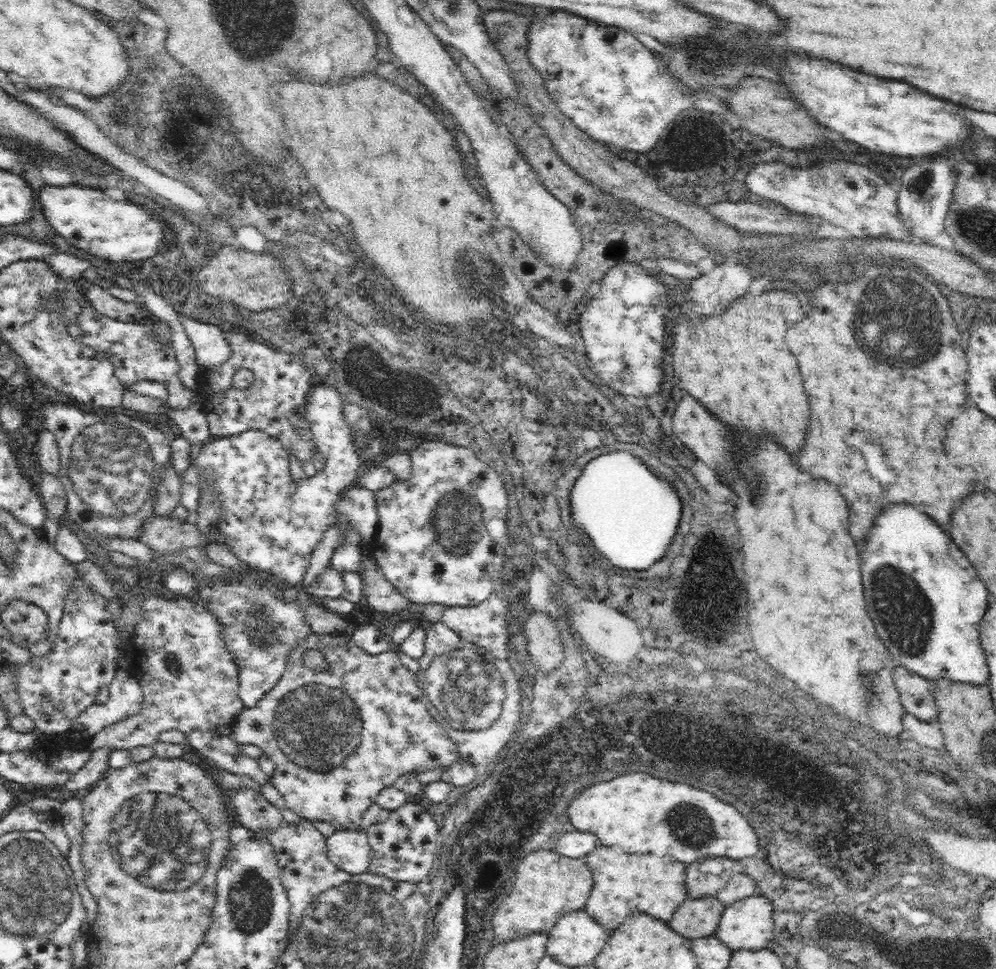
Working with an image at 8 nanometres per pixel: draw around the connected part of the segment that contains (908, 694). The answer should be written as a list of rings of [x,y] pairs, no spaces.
[[[904,667],[896,668],[895,677],[907,714],[915,716],[920,722],[934,722],[939,718],[936,683]]]

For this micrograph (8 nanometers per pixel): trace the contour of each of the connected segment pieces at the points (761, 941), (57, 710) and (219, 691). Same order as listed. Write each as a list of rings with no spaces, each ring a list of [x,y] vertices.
[[[743,898],[724,908],[715,935],[731,952],[762,950],[772,936],[771,916],[767,898]]]
[[[84,578],[75,579],[65,594],[63,604],[58,645],[44,659],[38,661],[33,657],[29,664],[18,666],[21,672],[20,702],[23,703],[24,712],[34,720],[36,728],[47,736],[62,736],[72,728],[77,716],[94,704],[94,698],[100,693],[100,689],[108,687],[115,680],[120,660],[117,618],[100,594],[95,591],[92,583]]]
[[[159,596],[141,597],[142,609],[146,611],[147,621],[140,622],[136,628],[136,635],[132,639],[134,646],[142,652],[138,658],[140,682],[142,683],[143,707],[130,718],[105,726],[95,732],[88,740],[86,749],[97,750],[99,746],[112,745],[116,749],[132,749],[136,746],[153,746],[161,732],[176,730],[183,737],[184,742],[193,749],[208,757],[224,773],[251,778],[261,787],[271,782],[271,776],[262,772],[260,762],[250,758],[244,752],[242,743],[236,740],[235,724],[240,713],[246,708],[246,703],[239,695],[239,681],[236,665],[228,651],[225,650],[220,625],[210,617],[208,610],[198,601],[192,603],[188,598],[182,600],[166,599]]]

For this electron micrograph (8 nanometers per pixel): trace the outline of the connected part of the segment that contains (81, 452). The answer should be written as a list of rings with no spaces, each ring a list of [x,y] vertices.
[[[46,400],[38,402],[38,406],[45,428],[55,435],[58,443],[59,467],[56,475],[66,491],[67,514],[80,526],[80,530],[84,530],[101,546],[112,542],[114,538],[140,541],[144,526],[153,518],[164,474],[167,474],[168,466],[173,466],[170,438],[157,424],[134,418],[132,414],[88,415],[70,403],[64,406],[60,402],[48,404]]]

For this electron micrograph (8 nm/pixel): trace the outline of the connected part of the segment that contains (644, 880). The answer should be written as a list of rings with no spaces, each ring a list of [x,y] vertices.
[[[596,848],[586,858],[592,872],[592,892],[586,902],[590,918],[604,928],[618,928],[624,918],[636,912],[646,912],[658,920],[670,920],[686,898],[684,890],[684,866],[674,858],[656,856],[628,856],[616,848]]]

